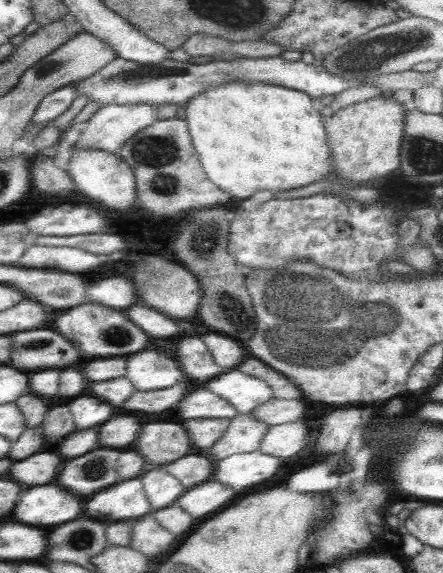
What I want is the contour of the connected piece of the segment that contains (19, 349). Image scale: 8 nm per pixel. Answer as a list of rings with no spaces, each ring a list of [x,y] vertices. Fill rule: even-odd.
[[[49,330],[17,332],[11,334],[10,340],[12,354],[6,365],[17,371],[30,373],[49,368],[62,369],[59,366],[71,366],[79,360],[79,351],[57,332],[49,332]]]

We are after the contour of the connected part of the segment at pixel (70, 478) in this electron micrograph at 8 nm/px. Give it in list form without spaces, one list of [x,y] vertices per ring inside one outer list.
[[[93,450],[64,461],[57,482],[73,494],[95,494],[117,482],[119,450]]]

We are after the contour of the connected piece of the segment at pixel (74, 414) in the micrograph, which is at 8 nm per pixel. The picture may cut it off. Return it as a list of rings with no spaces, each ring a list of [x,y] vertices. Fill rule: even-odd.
[[[81,394],[81,398],[75,398],[73,402],[67,404],[73,426],[77,430],[85,430],[91,426],[97,426],[101,422],[105,422],[107,418],[111,418],[113,408],[109,404],[104,403],[88,394]]]

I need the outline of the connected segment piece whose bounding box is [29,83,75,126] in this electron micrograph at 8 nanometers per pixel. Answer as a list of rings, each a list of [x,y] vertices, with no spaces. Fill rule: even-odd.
[[[73,83],[46,94],[38,102],[37,108],[35,108],[35,112],[33,112],[33,116],[30,119],[29,126],[36,124],[45,125],[45,123],[53,121],[67,110],[74,98],[75,85]]]

